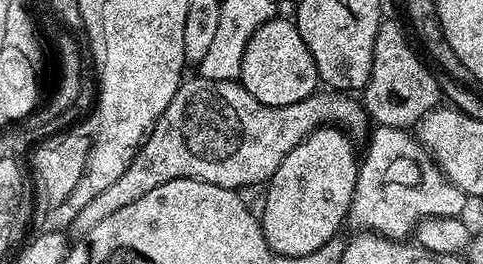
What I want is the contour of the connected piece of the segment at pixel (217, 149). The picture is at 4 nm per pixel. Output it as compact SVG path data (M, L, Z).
M200 74L184 79L179 85L177 94L173 94L173 102L165 106L165 114L155 123L155 128L147 135L147 141L137 150L133 162L129 162L129 170L111 183L106 190L101 190L93 202L85 205L75 216L71 216L72 237L78 238L89 234L93 226L97 226L109 214L129 206L129 202L137 202L137 198L149 194L149 190L157 190L165 182L174 180L200 180L217 186L225 186L236 190L243 190L246 184L259 184L271 179L271 176L281 166L285 154L293 150L301 141L320 126L334 126L342 128L348 134L355 132L366 133L369 128L369 117L366 108L354 95L344 94L338 90L319 90L315 95L305 98L301 102L293 102L293 106L265 106L245 90L238 79L215 81Z

